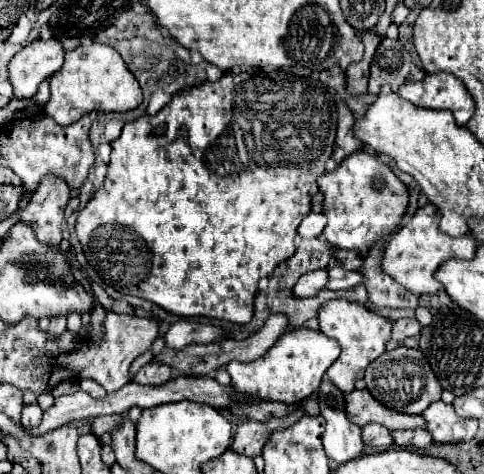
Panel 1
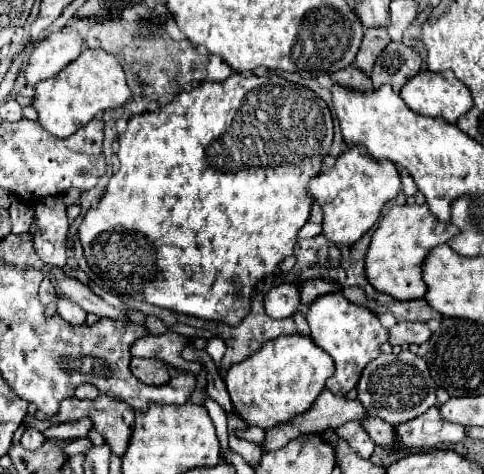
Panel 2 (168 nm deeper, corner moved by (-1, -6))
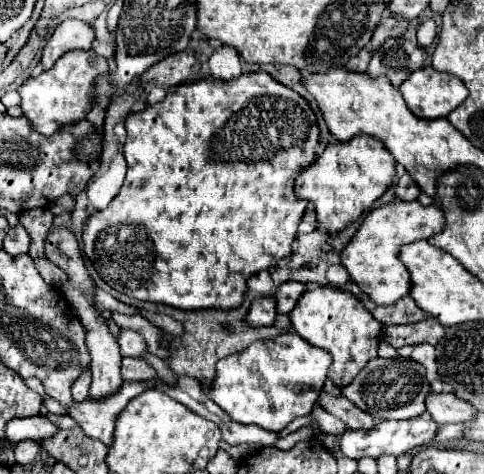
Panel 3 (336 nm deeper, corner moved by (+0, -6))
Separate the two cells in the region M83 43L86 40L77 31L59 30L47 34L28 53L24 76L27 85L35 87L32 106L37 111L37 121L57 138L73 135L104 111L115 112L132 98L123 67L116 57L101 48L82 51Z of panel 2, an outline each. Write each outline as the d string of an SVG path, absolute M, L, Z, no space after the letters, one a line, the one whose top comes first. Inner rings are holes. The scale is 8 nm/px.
M59 30L47 34L38 45L31 48L24 70L27 85L34 87L40 81L55 77L82 53L86 40L76 31Z
M86 48L58 75L40 81L34 87L35 99L32 106L37 111L37 121L57 138L73 135L104 111L115 112L126 106L132 98L121 63L101 48Z

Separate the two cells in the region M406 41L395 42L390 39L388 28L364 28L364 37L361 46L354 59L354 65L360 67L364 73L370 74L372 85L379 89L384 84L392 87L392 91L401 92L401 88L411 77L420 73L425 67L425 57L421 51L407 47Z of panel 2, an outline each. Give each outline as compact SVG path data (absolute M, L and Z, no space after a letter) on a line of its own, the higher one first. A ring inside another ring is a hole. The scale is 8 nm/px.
M364 28L364 37L354 59L354 65L360 67L364 73L371 74L377 56L391 40L388 28Z
M391 40L381 50L370 74L372 85L379 89L384 84L392 87L392 91L401 92L401 88L411 77L420 73L425 67L425 57L421 51L407 47L406 41Z

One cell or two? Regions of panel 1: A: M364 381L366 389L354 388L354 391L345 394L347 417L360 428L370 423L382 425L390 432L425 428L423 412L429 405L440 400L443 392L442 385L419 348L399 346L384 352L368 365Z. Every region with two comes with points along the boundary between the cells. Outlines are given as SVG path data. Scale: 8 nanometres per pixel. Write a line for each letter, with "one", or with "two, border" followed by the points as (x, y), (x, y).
A: two, border (367, 388), (378, 401), (387, 407), (407, 413), (422, 414)

